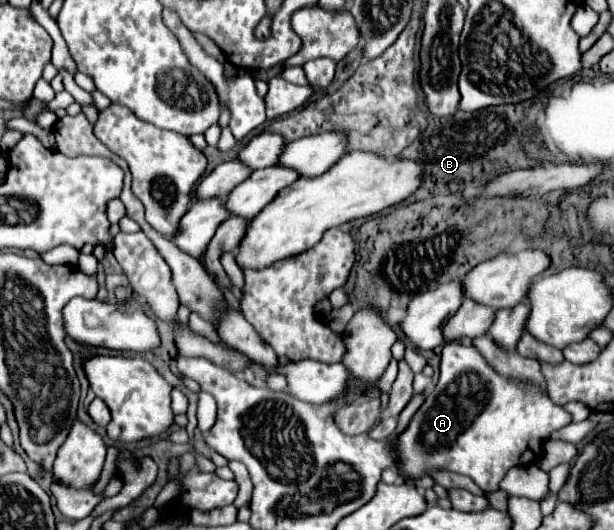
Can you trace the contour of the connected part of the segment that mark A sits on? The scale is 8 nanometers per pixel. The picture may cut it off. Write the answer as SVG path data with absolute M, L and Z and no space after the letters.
M448 342L442 350L440 380L434 390L426 396L424 404L412 416L410 424L394 440L394 456L398 466L398 476L414 484L416 480L428 476L432 470L448 470L456 474L470 476L482 492L496 492L500 480L516 464L530 464L542 456L542 444L550 432L560 430L572 422L572 416L548 396L536 394L532 386L520 386L518 382L508 382L500 378L480 356L480 352L460 342Z

